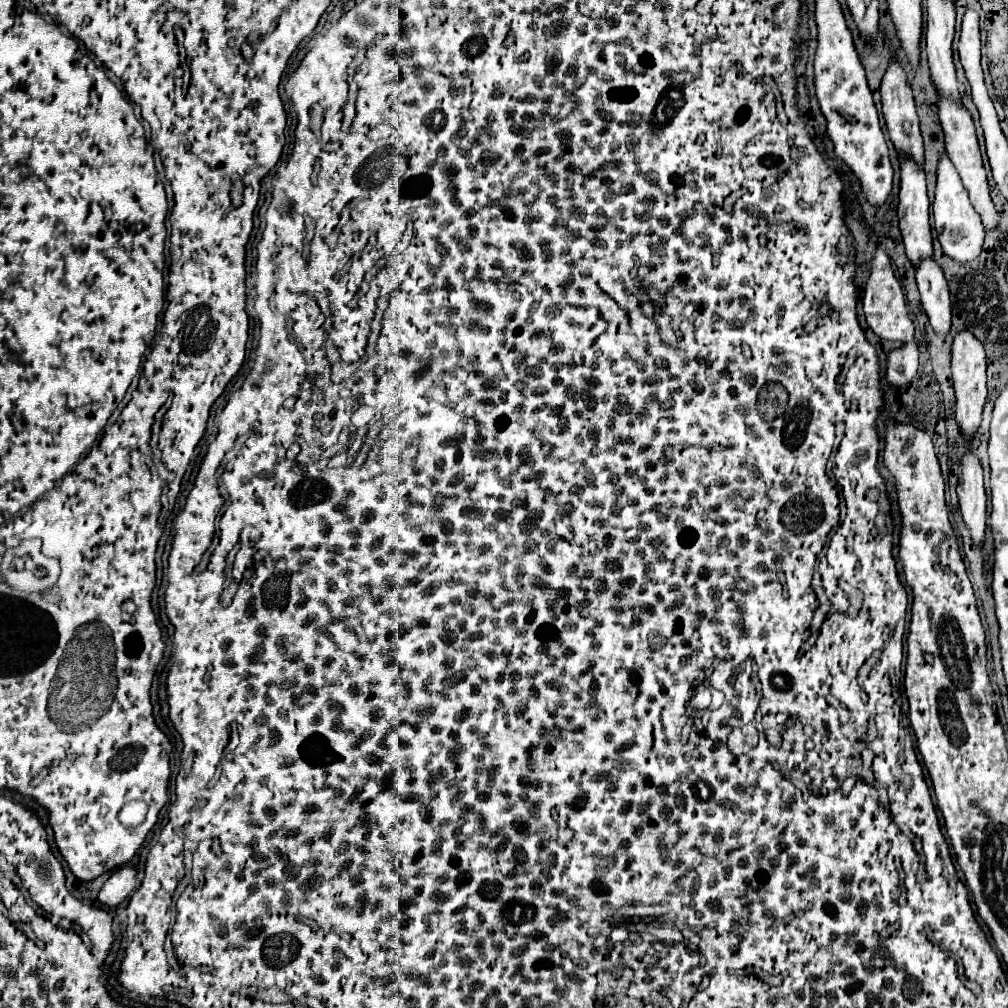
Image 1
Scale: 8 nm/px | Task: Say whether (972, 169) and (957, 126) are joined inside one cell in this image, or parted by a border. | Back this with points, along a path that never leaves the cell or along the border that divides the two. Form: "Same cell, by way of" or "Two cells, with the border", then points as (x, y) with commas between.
Same cell, by way of (964, 147)

